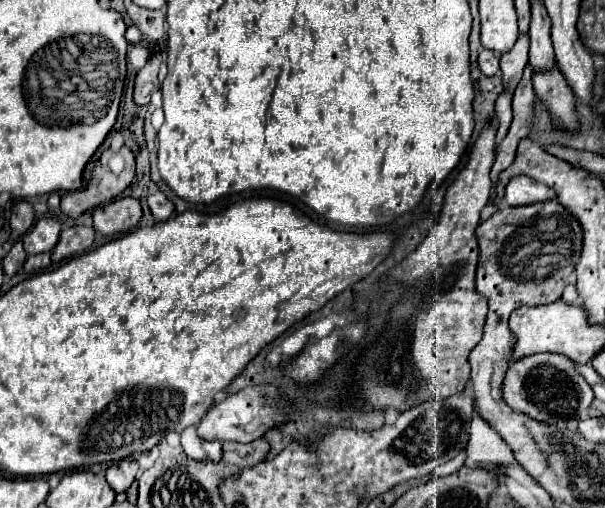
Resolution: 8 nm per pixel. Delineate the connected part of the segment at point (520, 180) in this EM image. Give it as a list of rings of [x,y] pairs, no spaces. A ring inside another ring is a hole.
[[[516,175],[506,185],[504,203],[514,207],[514,205],[530,205],[536,201],[546,201],[552,197],[556,197],[556,195],[546,185],[538,183],[536,179],[528,177],[528,175]]]

